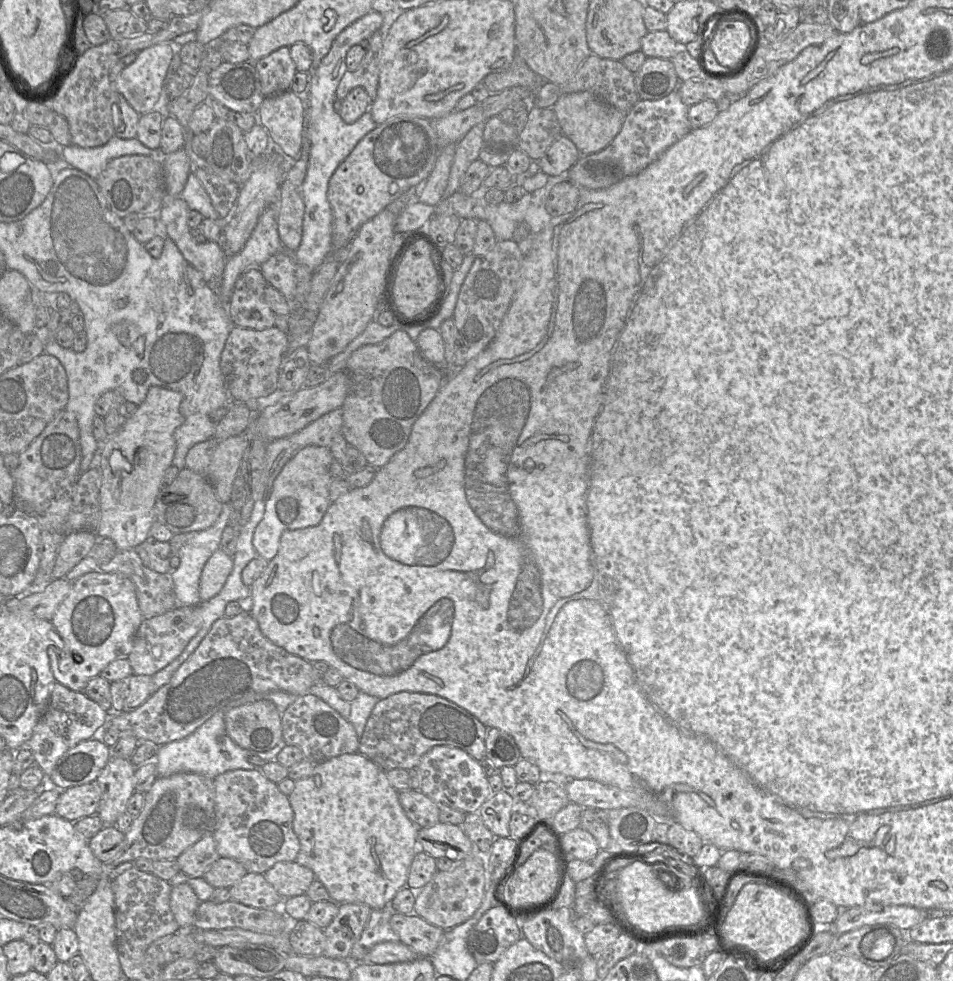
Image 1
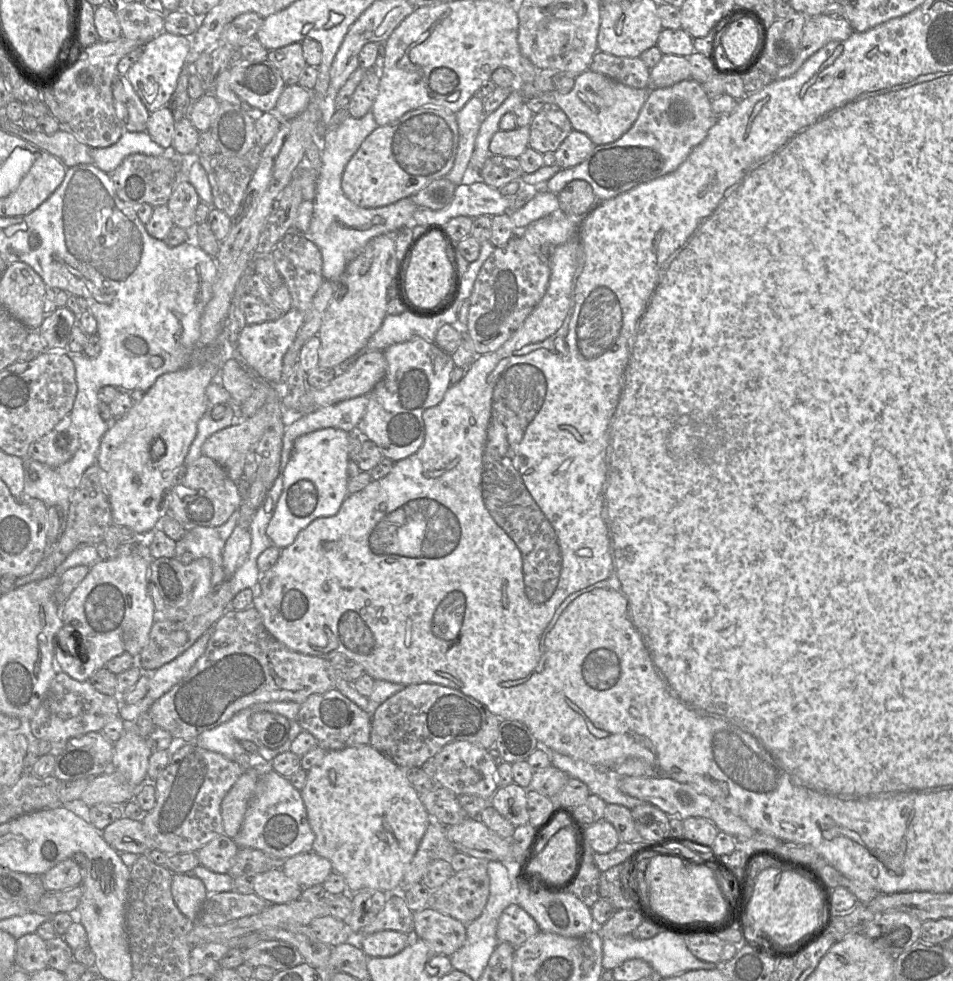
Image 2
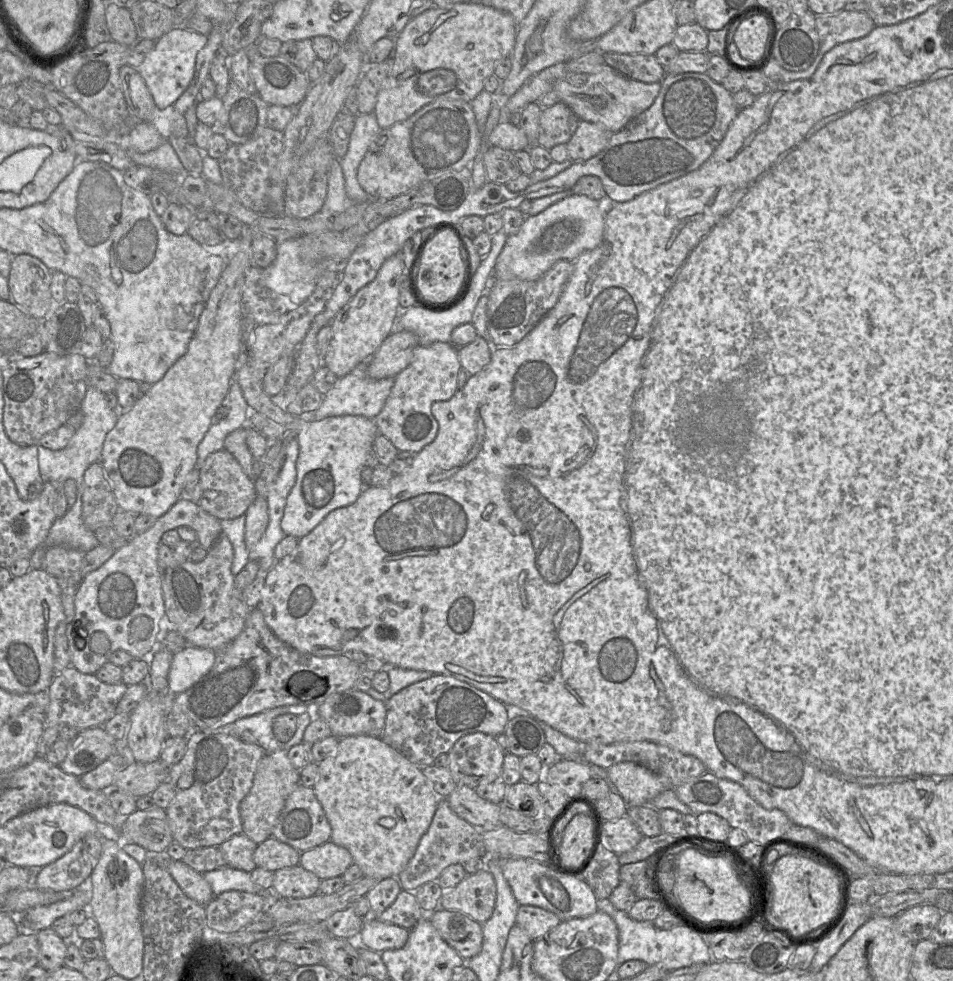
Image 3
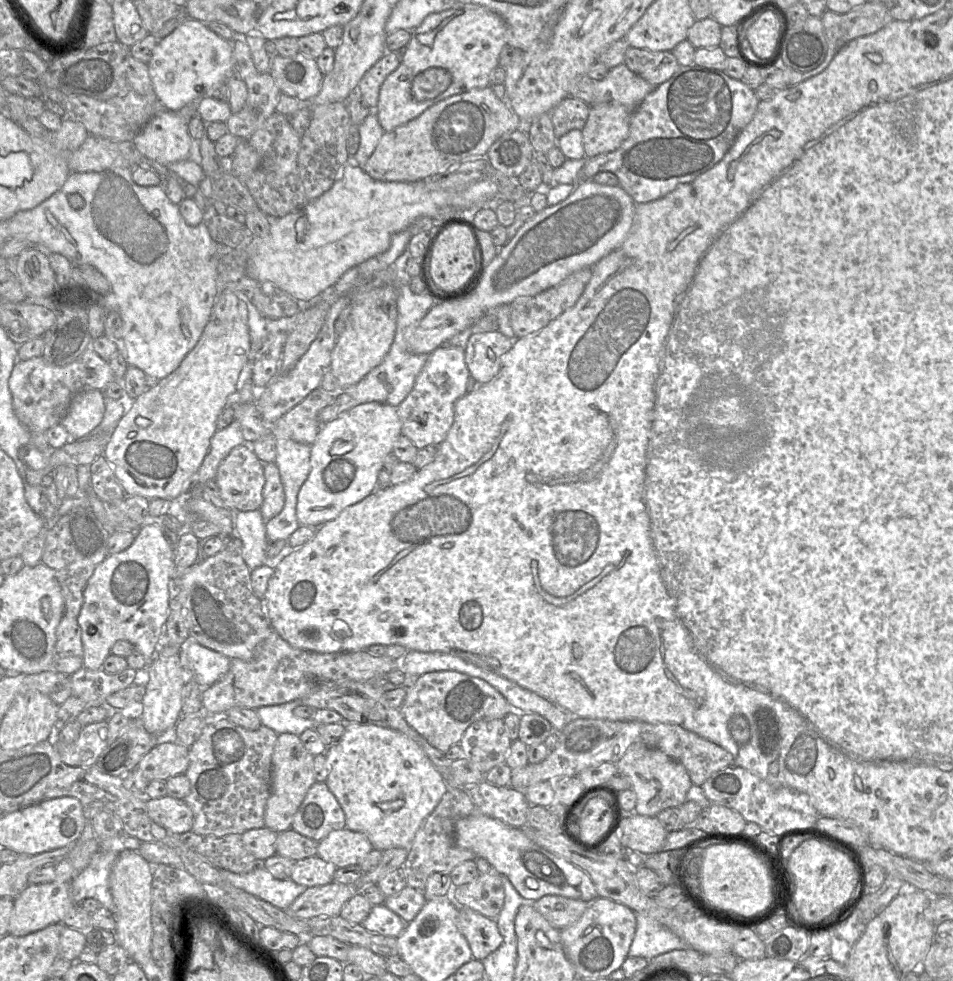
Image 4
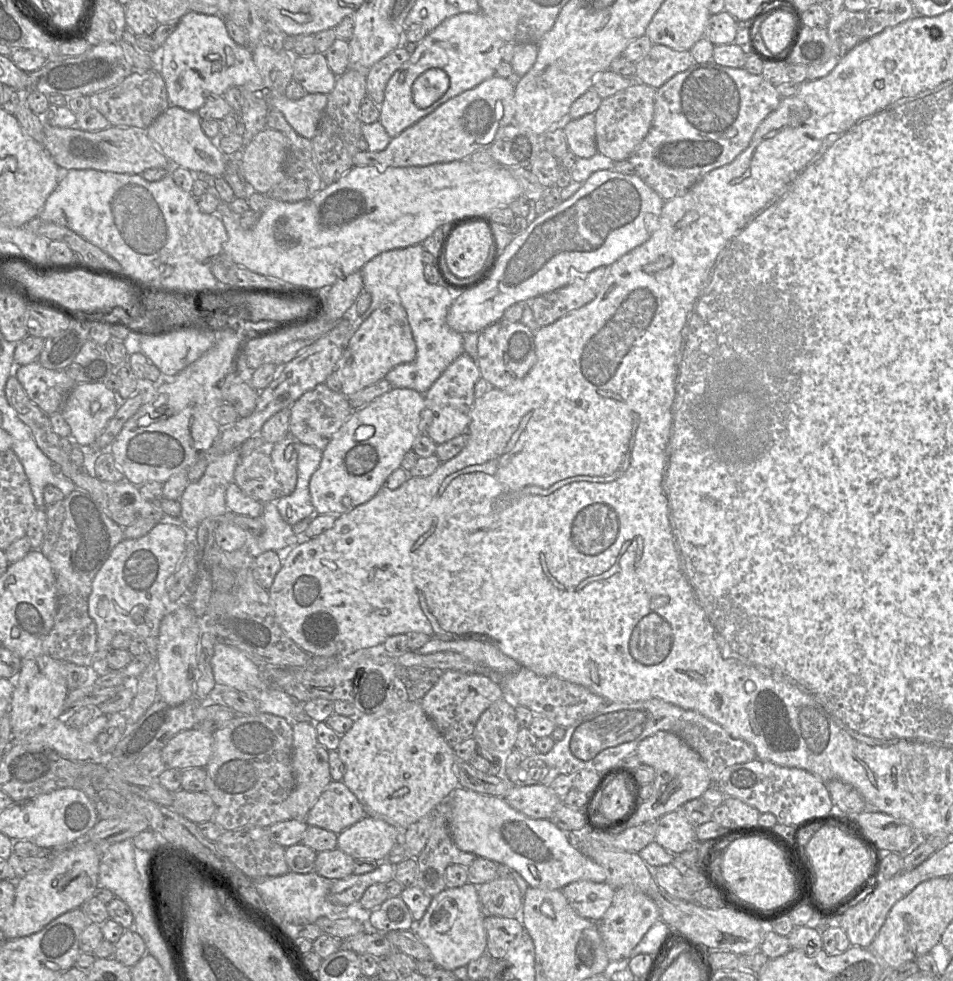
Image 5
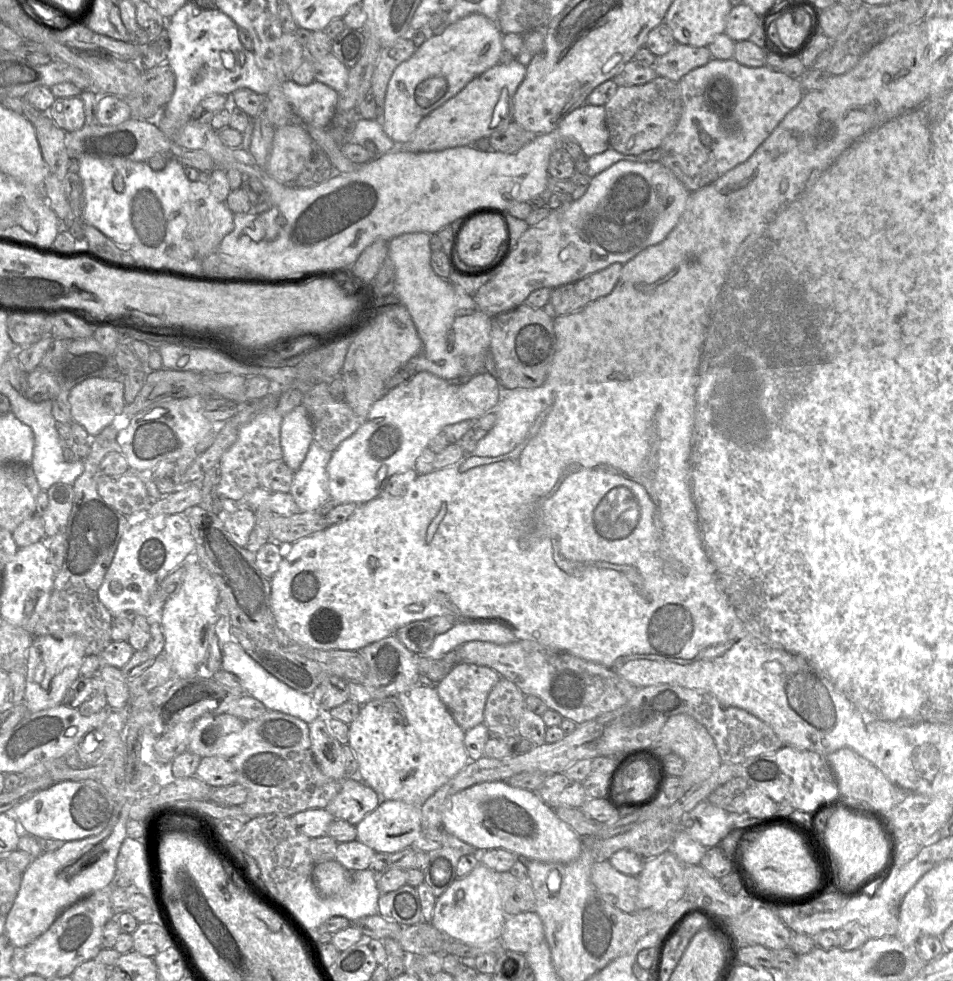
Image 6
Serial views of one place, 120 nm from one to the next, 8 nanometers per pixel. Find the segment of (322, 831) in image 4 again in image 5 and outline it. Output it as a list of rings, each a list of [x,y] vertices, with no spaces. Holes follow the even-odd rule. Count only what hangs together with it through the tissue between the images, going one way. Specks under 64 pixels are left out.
[[[332,781],[309,811],[306,822],[339,834],[364,817],[362,804],[343,781]]]

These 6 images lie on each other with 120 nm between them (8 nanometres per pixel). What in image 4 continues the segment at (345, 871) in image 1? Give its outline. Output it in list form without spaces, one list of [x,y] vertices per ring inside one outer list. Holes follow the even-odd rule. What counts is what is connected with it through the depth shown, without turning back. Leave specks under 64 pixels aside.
[[[346,724],[342,738],[329,747],[325,755],[329,767],[325,783],[345,813],[345,828],[364,833],[375,850],[409,850],[422,823],[449,789],[442,773],[433,765],[422,747],[407,735],[391,728],[374,724]]]

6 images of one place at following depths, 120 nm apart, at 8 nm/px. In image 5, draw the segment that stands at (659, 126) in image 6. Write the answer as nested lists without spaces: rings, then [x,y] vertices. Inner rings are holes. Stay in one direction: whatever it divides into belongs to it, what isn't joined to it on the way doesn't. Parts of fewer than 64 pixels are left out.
[[[635,81],[629,88],[603,99],[594,113],[598,153],[615,162],[628,159],[651,128],[656,91],[652,86]]]

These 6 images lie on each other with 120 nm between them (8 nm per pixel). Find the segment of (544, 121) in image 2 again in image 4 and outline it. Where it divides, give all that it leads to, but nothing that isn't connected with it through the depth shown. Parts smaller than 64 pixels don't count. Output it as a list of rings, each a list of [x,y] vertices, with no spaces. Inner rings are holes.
[[[567,97],[550,112],[554,134],[557,139],[571,130],[582,130],[587,122],[591,106],[577,98]]]

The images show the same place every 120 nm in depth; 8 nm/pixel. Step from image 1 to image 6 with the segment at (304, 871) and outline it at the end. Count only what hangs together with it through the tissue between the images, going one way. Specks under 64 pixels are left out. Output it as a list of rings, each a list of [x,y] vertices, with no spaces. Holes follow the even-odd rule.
[[[397,800],[382,801],[358,825],[357,841],[370,847],[376,853],[394,854],[414,846],[424,831],[421,824],[420,806],[407,804]]]

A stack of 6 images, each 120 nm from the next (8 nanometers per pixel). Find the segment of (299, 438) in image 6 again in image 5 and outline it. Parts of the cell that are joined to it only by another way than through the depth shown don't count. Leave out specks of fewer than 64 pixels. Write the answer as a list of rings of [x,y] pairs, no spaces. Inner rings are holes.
[[[288,434],[271,446],[269,456],[282,486],[282,497],[290,495],[296,488],[299,443],[293,435]]]

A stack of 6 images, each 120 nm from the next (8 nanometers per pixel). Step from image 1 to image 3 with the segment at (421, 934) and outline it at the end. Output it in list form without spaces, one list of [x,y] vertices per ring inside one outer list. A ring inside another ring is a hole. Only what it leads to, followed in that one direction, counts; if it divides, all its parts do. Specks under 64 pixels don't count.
[[[437,908],[425,914],[443,940],[463,959],[477,955],[482,948],[482,924],[468,915],[453,910]]]

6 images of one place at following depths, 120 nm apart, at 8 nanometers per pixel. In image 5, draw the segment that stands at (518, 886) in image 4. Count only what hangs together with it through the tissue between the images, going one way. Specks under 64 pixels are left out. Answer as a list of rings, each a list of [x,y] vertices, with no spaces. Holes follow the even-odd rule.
[[[462,787],[456,788],[449,799],[448,827],[454,843],[460,850],[515,870],[530,887],[555,890],[581,880],[595,883],[605,881],[604,869],[584,855],[572,843],[568,833],[560,830],[549,819],[527,817],[512,808],[504,797],[481,794]]]

